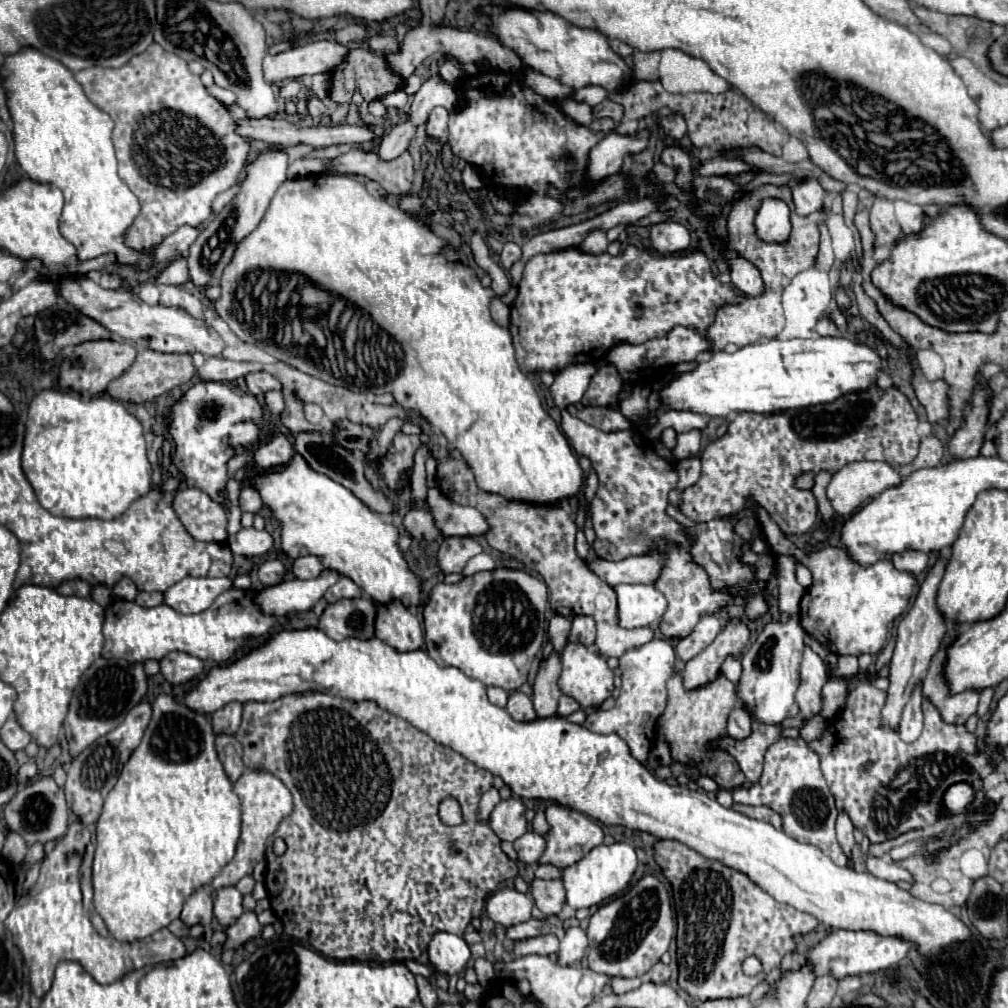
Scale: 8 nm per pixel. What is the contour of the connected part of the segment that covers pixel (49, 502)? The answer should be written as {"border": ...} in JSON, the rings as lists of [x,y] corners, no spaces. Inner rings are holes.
{"border":[[[42,390],[28,408],[22,468],[40,504],[50,514],[64,518],[112,520],[152,488],[152,464],[148,462],[142,424],[120,402],[104,396],[84,400],[76,392]]]}

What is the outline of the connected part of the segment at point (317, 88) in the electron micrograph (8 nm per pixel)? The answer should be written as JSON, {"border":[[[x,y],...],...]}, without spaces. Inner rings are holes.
{"border":[[[316,74],[316,76],[312,76],[312,80],[310,80],[310,90],[320,98],[320,100],[324,100],[326,96],[328,96],[328,90],[330,90],[330,74]]]}

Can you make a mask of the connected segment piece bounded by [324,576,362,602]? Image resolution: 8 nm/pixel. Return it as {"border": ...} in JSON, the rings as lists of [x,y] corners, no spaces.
{"border":[[[342,576],[334,586],[330,586],[330,590],[326,590],[324,598],[328,602],[336,602],[340,598],[360,598],[362,596],[362,590],[346,576]]]}

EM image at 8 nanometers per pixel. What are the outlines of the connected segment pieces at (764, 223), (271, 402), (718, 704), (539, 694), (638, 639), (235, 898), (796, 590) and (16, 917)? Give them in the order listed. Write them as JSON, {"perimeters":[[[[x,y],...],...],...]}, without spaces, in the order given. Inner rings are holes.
{"perimeters":[[[[766,198],[760,210],[756,212],[754,230],[762,242],[786,244],[790,230],[792,230],[788,204],[778,198]]],[[[270,390],[264,394],[264,406],[270,414],[280,414],[284,408],[284,400],[282,400],[282,392],[280,390]]],[[[674,674],[668,682],[668,706],[664,710],[664,714],[660,716],[658,720],[658,736],[666,742],[670,742],[672,746],[672,758],[676,762],[682,762],[682,764],[688,764],[688,762],[694,762],[694,766],[700,770],[702,776],[710,776],[714,778],[722,788],[726,790],[734,790],[736,786],[742,786],[746,782],[744,774],[740,772],[740,766],[738,762],[722,748],[714,748],[710,742],[714,738],[724,738],[726,736],[726,722],[728,722],[728,714],[730,710],[736,706],[736,684],[732,684],[726,676],[718,676],[714,682],[706,684],[706,686],[700,686],[696,690],[684,690],[682,686],[682,678],[678,674]]],[[[556,650],[550,652],[548,658],[540,660],[540,668],[534,680],[534,694],[532,694],[532,702],[534,702],[534,710],[540,718],[546,716],[554,716],[556,714],[556,706],[558,706],[558,698],[560,698],[560,688],[558,688],[558,676],[560,676],[560,654]]],[[[454,458],[438,466],[436,482],[440,490],[446,494],[446,498],[462,506],[472,506],[484,514],[486,522],[492,528],[492,536],[486,536],[492,548],[520,560],[526,568],[538,572],[546,580],[550,590],[550,606],[556,614],[588,614],[596,620],[594,646],[602,656],[620,658],[628,648],[642,646],[650,642],[650,638],[654,638],[650,628],[626,630],[618,626],[616,594],[610,586],[606,586],[606,582],[594,578],[594,572],[586,566],[582,558],[578,558],[574,550],[576,524],[562,506],[544,508],[522,502],[508,502],[498,494],[488,494],[476,486],[474,474],[468,468],[468,464],[464,460],[454,460]]],[[[234,886],[216,890],[216,896],[214,896],[214,916],[216,916],[216,920],[222,926],[234,924],[240,918],[242,912],[244,912],[244,908],[242,908],[242,894]]],[[[778,556],[776,558],[776,580],[778,580],[778,610],[792,616],[798,614],[800,598],[806,592],[798,582],[796,582],[796,562],[788,556]]],[[[82,822],[70,824],[64,838],[56,842],[52,850],[46,852],[38,882],[28,892],[24,904],[18,904],[4,922],[14,936],[14,944],[24,956],[24,964],[30,968],[32,992],[38,998],[42,998],[50,990],[54,968],[60,960],[76,960],[96,982],[112,984],[134,968],[142,968],[146,964],[174,962],[186,954],[182,940],[176,938],[168,928],[160,928],[152,936],[142,938],[134,944],[118,942],[112,936],[102,938],[94,930],[90,918],[82,912],[84,908],[78,874],[88,842],[90,842],[88,828]]]]}

